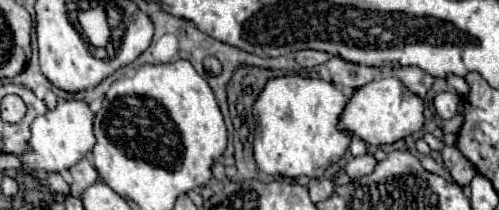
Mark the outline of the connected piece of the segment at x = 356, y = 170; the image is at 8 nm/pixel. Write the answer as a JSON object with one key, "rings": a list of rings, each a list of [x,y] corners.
{"rings":[[[364,154],[364,156],[350,158],[350,160],[346,162],[346,166],[344,166],[344,172],[346,172],[346,174],[352,178],[352,180],[358,180],[358,178],[362,178],[362,176],[370,174],[370,172],[374,170],[374,166],[376,166],[374,156]]]}

